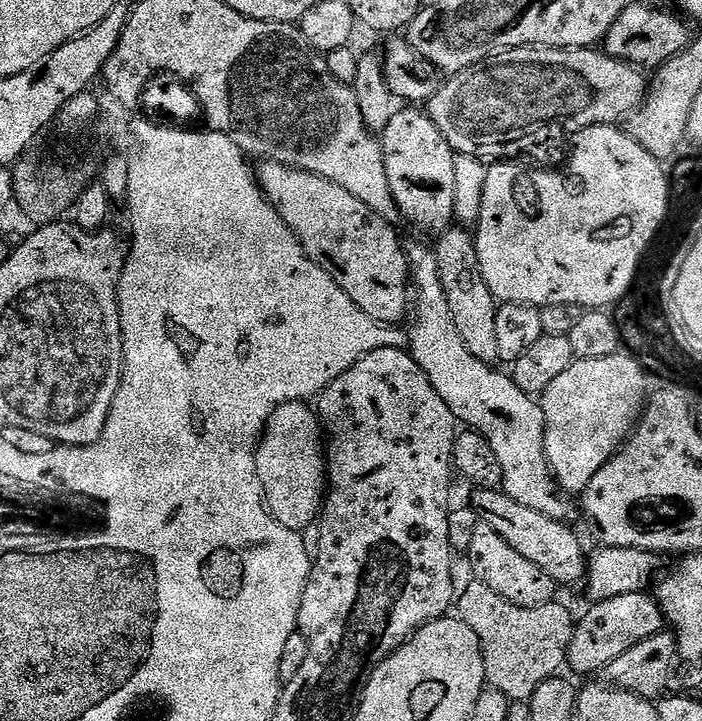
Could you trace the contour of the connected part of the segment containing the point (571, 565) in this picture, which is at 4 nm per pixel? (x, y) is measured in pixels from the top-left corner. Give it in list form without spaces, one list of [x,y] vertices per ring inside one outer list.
[[[478,488],[471,493],[470,506],[482,524],[490,526],[506,542],[506,546],[514,546],[522,558],[534,562],[557,585],[576,584],[586,576],[586,551],[580,540],[567,527],[565,521],[546,518],[546,514],[538,514],[538,510],[530,510],[530,506],[522,506],[522,502],[514,502],[503,490],[494,488]]]

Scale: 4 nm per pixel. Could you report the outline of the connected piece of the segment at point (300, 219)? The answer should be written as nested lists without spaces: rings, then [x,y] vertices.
[[[273,160],[263,161],[259,167],[255,169],[254,176],[264,191],[264,198],[272,203],[282,222],[286,222],[286,226],[296,235],[307,256],[322,266],[322,270],[326,270],[326,274],[330,274],[330,278],[334,278],[346,294],[350,294],[350,302],[354,302],[362,314],[370,314],[370,318],[379,324],[399,325],[400,319],[404,315],[405,319],[410,312],[410,265],[405,245],[400,245],[393,225],[383,216],[370,211],[366,202],[354,198],[350,190],[342,190],[342,186],[326,178]]]

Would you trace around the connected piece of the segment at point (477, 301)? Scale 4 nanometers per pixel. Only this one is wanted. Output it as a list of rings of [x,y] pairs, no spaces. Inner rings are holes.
[[[450,226],[445,232],[439,233],[437,240],[440,241],[434,244],[434,251],[438,262],[438,274],[442,282],[442,290],[446,294],[446,302],[450,302],[452,321],[454,326],[458,326],[458,335],[462,338],[462,342],[466,342],[466,350],[470,350],[470,354],[474,354],[474,358],[493,366],[499,365],[498,337],[494,323],[498,301],[492,295],[490,286],[486,286],[486,278],[482,278],[478,250],[476,249],[476,237],[467,227]]]

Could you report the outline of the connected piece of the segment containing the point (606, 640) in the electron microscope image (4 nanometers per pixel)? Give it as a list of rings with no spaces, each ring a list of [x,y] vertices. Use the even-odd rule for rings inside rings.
[[[648,592],[618,594],[618,598],[597,600],[591,606],[593,608],[584,617],[576,620],[576,629],[570,638],[567,667],[573,668],[580,676],[588,676],[591,672],[603,673],[604,668],[614,662],[614,658],[638,646],[638,642],[654,638],[666,628],[660,604],[655,595]]]

